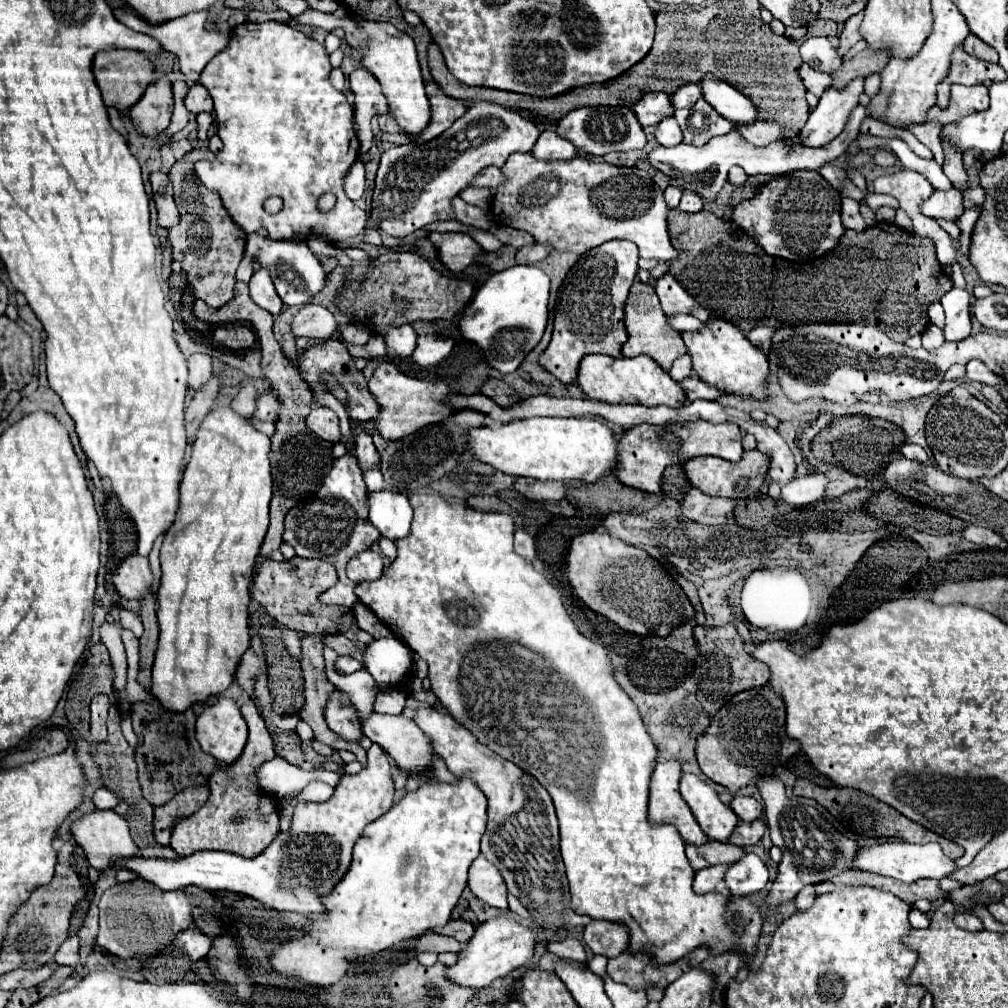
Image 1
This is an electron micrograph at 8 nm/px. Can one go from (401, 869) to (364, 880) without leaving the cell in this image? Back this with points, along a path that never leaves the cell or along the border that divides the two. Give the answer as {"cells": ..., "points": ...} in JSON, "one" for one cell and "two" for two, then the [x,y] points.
{"cells":"one","points":[[382,875]]}

